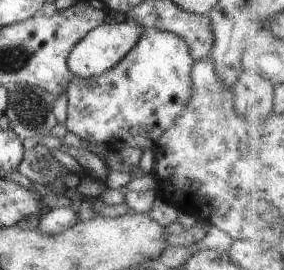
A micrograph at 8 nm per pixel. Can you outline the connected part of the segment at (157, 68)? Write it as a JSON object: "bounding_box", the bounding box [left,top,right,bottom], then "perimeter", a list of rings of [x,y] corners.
{"bounding_box":[64,28,194,151],"perimeter":[[[146,28],[129,53],[110,70],[101,72],[94,79],[73,74],[64,93],[67,93],[67,116],[65,127],[73,135],[86,142],[99,142],[109,146],[111,151],[123,147],[152,149],[157,139],[167,131],[181,115],[192,98],[194,89],[191,70],[194,59],[186,41],[170,31]]]}

